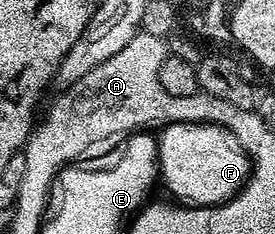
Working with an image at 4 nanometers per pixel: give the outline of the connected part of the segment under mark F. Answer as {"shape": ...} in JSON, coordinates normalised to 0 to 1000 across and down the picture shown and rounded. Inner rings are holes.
{"shape":[[[593,517],[593,697],[607,782],[636,833],[702,876],[778,876],[800,889],[807,876],[840,880],[844,859],[880,846],[927,782],[942,718],[916,632],[847,551],[818,551],[785,521],[738,521],[713,538],[702,526]],[[709,560],[720,577],[767,577],[767,662],[738,662],[738,697],[724,697],[724,662],[709,662],[709,645],[695,645],[695,662],[665,645],[665,628],[680,628],[680,594],[709,594]]]}

